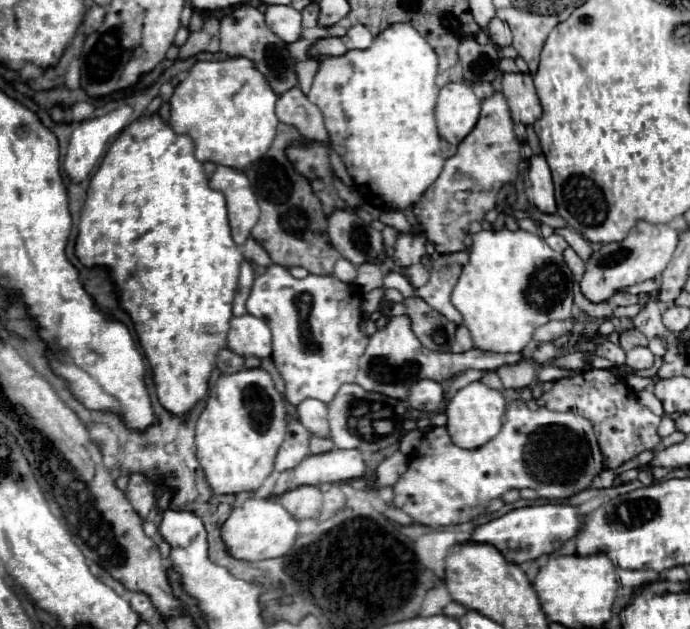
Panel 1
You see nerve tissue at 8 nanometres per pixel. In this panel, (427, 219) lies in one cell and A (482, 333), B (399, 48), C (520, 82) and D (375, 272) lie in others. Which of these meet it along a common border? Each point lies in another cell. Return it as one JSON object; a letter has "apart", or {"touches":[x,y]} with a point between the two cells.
{"A":{"touches":[467,240]},"B":{"touches":[430,185]},"C":{"touches":[507,103]},"D":"apart"}

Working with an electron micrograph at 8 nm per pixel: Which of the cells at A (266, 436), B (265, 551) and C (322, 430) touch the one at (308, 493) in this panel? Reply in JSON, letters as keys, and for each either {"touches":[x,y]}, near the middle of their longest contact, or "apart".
{"A":"apart","B":{"touches":[288,511]},"C":"apart"}

